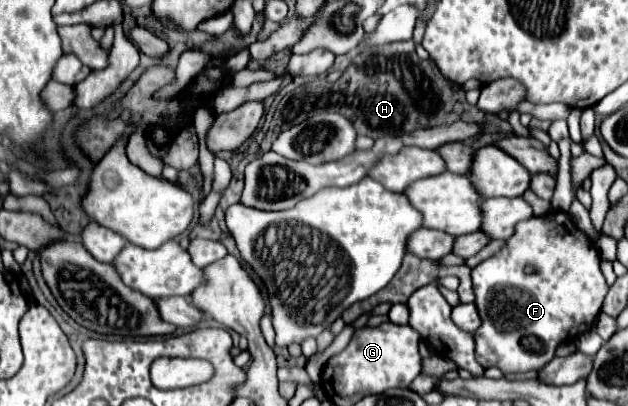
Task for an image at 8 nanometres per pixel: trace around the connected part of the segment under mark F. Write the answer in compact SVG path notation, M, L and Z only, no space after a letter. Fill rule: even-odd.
M563 211L519 223L507 245L471 271L475 305L483 319L475 331L475 355L483 369L499 367L505 373L541 369L555 357L559 343L589 331L609 289L599 261L595 245ZM525 265L533 265L537 273L525 275Z

